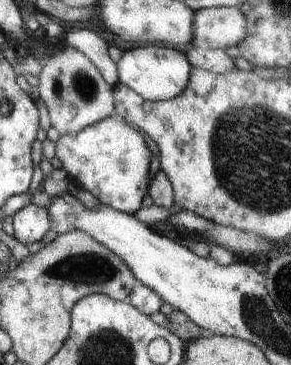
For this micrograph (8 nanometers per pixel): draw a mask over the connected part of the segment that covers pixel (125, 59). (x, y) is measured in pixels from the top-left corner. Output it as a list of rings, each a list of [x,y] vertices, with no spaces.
[[[156,45],[134,47],[130,51],[124,51],[115,65],[118,82],[150,102],[170,100],[182,93],[188,84],[191,69],[183,51],[178,52],[170,47],[157,47]]]

